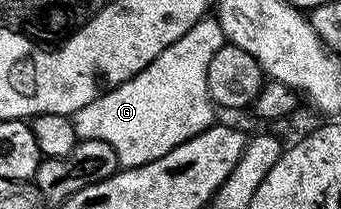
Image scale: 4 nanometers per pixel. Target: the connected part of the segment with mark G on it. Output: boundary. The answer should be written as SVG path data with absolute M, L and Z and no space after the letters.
M206 17L191 25L179 41L167 45L134 79L102 90L91 105L83 105L72 115L78 140L107 141L122 168L138 167L159 161L163 153L171 153L183 141L214 126L215 106L208 95L207 67L226 43L216 18Z

